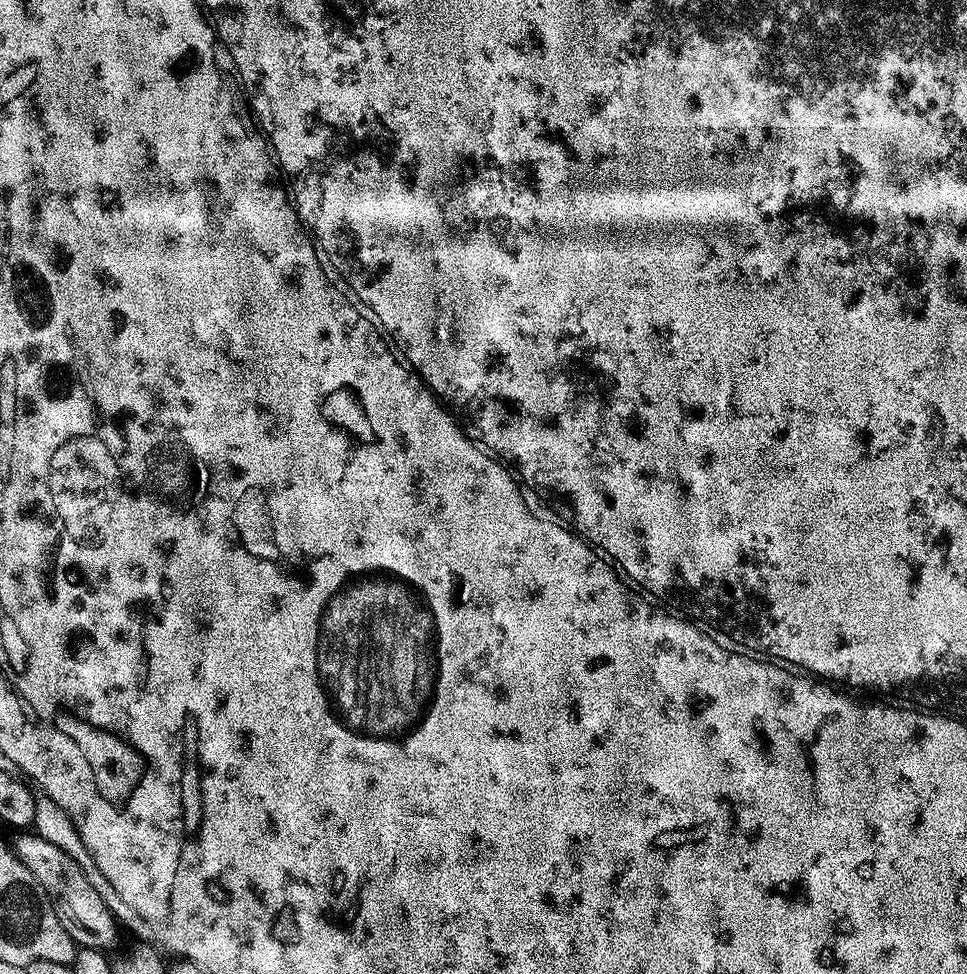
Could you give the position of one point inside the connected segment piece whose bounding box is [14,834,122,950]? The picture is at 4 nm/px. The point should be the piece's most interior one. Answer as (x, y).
(84, 916)

